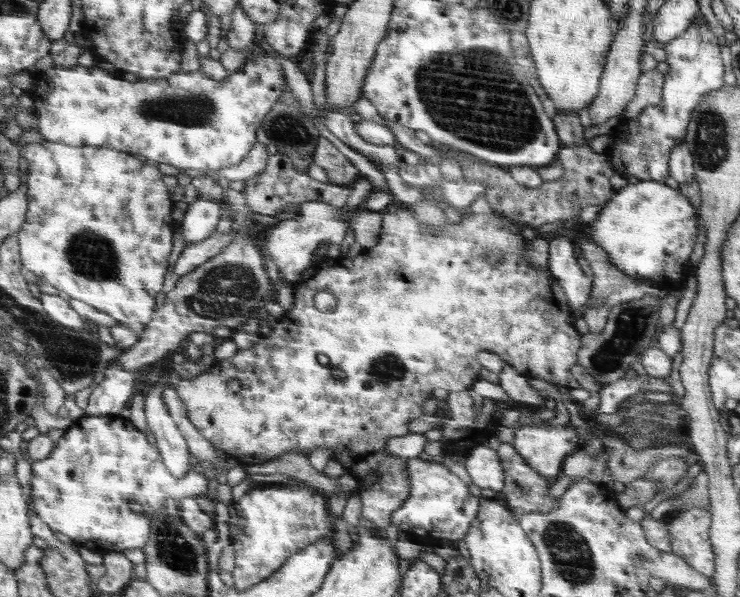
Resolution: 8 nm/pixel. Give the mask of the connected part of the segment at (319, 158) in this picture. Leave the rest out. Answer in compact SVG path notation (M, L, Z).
M320 136L314 150L314 162L328 175L329 182L336 184L354 184L360 178L356 166L340 150L330 144L326 137Z

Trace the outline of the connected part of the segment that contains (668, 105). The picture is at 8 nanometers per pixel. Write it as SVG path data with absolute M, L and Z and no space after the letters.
M706 19L691 26L680 37L663 48L669 72L662 86L662 100L656 108L646 108L640 115L625 120L624 144L614 144L608 154L617 173L628 179L636 176L640 181L654 180L665 183L669 176L669 154L672 146L685 140L690 116L708 92L724 86L724 62L720 57L721 45L710 31Z

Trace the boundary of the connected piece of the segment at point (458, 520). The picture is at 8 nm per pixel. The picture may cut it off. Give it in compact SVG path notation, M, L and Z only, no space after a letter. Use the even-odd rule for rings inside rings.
M406 458L406 469L410 473L410 496L392 514L391 524L400 532L415 532L420 535L431 535L444 542L462 540L466 536L472 521L476 520L482 498L468 491L467 484L442 463Z

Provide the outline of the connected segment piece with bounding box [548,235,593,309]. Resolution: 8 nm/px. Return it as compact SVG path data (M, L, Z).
M559 235L549 243L548 268L561 284L572 309L586 304L593 280L588 278L577 260L576 246L566 236Z

